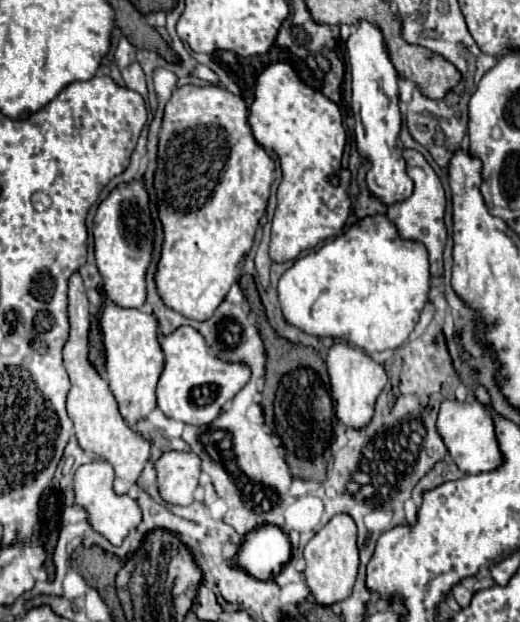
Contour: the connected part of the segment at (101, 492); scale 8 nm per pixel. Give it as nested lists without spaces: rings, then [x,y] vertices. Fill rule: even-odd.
[[[105,459],[85,463],[75,473],[75,501],[89,513],[91,527],[109,539],[113,545],[121,545],[127,533],[141,523],[141,509],[129,495],[117,495],[113,491],[113,467]]]

